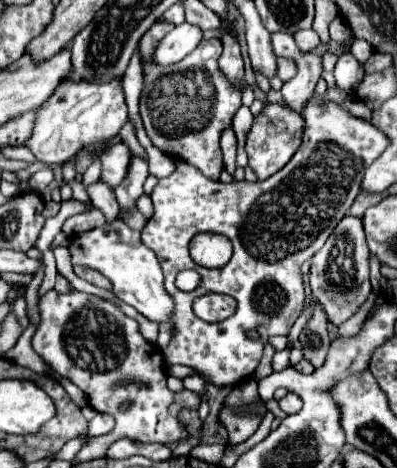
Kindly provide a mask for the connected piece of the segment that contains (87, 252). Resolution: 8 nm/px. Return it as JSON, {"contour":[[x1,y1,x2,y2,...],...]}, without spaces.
{"contour":[[116,219,102,227,72,235,68,251,72,257,72,265,84,265,84,267,100,271,104,277,108,277,112,281,114,293,118,299,136,307,146,319,156,321,160,325,158,347,168,345,170,331,172,331,170,329,170,313,172,313,174,305,172,305,172,297,164,291,164,277,162,277,160,263,158,263,154,251,142,243,140,231,134,231,124,221]]}

